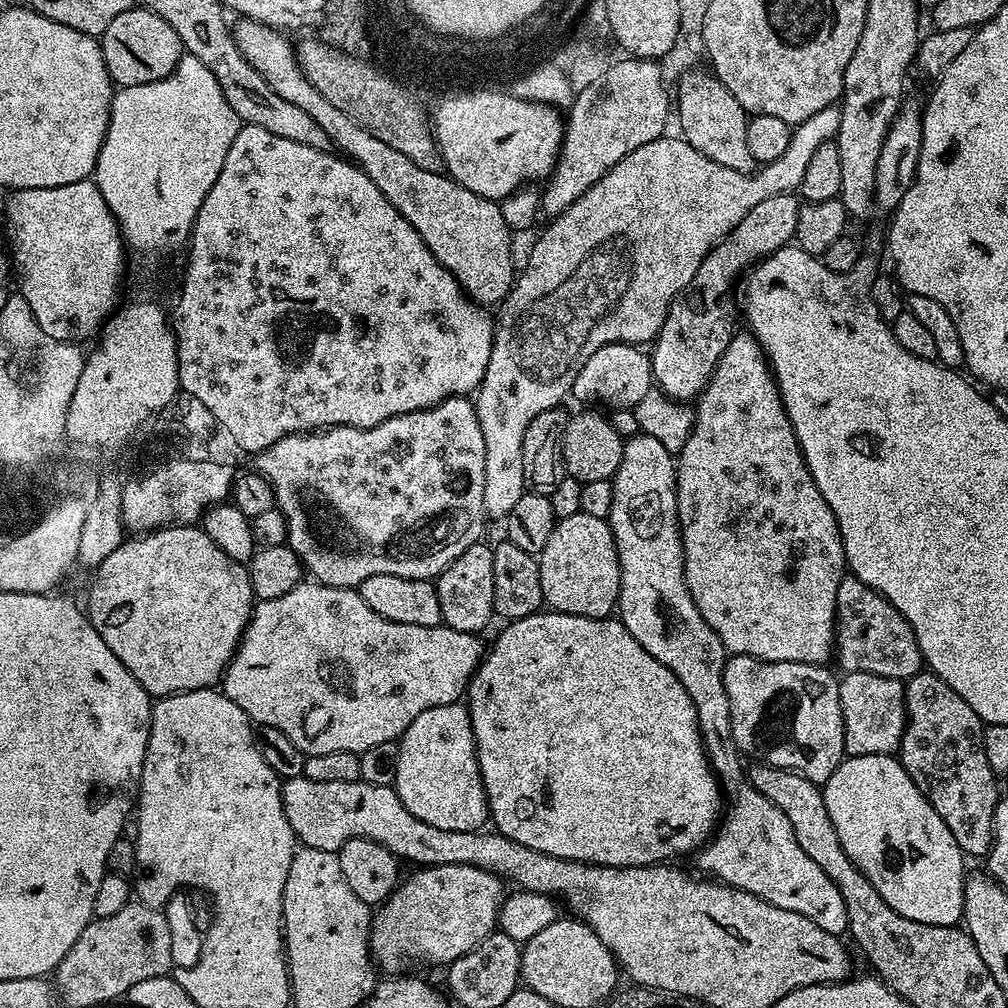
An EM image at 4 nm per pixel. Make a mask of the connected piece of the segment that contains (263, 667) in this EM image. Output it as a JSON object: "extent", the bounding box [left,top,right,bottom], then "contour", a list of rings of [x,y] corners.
{"extent":[222,582,486,757],"contour":[[[301,582],[294,590],[290,590],[290,594],[282,594],[282,598],[261,600],[253,607],[252,616],[248,619],[248,625],[244,627],[244,634],[240,638],[240,644],[236,648],[236,653],[232,656],[232,660],[224,670],[222,691],[225,696],[230,698],[230,702],[242,706],[242,710],[248,715],[248,719],[252,721],[253,725],[274,726],[274,730],[282,730],[282,734],[286,734],[286,738],[290,738],[290,742],[294,742],[294,746],[298,746],[298,750],[302,750],[305,757],[313,756],[314,754],[334,754],[335,752],[355,752],[359,754],[370,750],[370,746],[379,746],[381,742],[399,741],[404,731],[410,726],[410,722],[414,722],[414,718],[418,718],[418,714],[422,714],[422,710],[430,710],[434,706],[446,706],[447,704],[457,703],[467,693],[468,685],[473,683],[476,670],[480,667],[480,662],[486,655],[486,644],[483,644],[480,639],[481,637],[475,632],[463,632],[462,630],[454,630],[453,628],[443,626],[439,628],[434,626],[410,626],[402,622],[394,622],[390,618],[382,618],[382,614],[374,614],[374,610],[370,610],[370,606],[366,606],[366,602],[360,597],[359,591],[354,588],[335,588],[319,582]]]}

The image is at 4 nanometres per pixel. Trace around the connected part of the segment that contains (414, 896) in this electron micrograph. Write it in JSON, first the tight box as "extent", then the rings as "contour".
{"extent":[368,864,506,974],"contour":[[[465,864],[424,866],[413,872],[416,873],[409,880],[407,877],[397,884],[388,899],[375,909],[372,918],[368,950],[372,953],[373,965],[384,974],[403,973],[400,971],[410,967],[415,960],[420,964],[447,966],[462,954],[474,950],[498,928],[500,905],[506,895],[501,877],[482,870],[478,866],[466,866]]]}

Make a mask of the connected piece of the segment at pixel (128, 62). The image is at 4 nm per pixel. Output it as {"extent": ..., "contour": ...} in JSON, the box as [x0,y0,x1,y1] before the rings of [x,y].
{"extent":[99,6,185,88],"contour":[[[134,6],[126,14],[118,14],[110,26],[99,36],[102,58],[113,85],[120,88],[142,86],[146,82],[158,82],[176,69],[180,57],[185,55],[182,42],[174,29],[163,18],[158,18],[149,8]]]}

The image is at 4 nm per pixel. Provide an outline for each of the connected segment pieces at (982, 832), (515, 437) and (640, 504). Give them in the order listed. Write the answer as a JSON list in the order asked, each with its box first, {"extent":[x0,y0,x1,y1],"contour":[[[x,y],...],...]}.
[{"extent":[898,670,1000,857],"contour":[[[930,670],[912,676],[904,689],[908,722],[900,740],[898,759],[949,826],[965,855],[985,857],[992,846],[1000,793],[982,743],[984,723],[961,695]]]},{"extent":[474,106,839,521],"contour":[[[833,106],[818,110],[818,114],[812,114],[810,118],[806,118],[806,122],[797,124],[791,129],[786,150],[773,164],[765,164],[759,171],[751,175],[738,173],[738,171],[727,166],[719,165],[718,162],[711,161],[710,158],[699,153],[694,146],[688,144],[679,135],[665,134],[659,136],[654,142],[646,142],[646,146],[638,146],[638,150],[626,154],[626,158],[622,158],[622,162],[618,162],[603,178],[594,182],[594,186],[590,186],[586,190],[586,194],[582,194],[582,198],[578,198],[561,216],[555,217],[549,223],[552,225],[537,238],[536,245],[529,250],[528,261],[525,262],[524,269],[521,272],[519,269],[512,289],[508,292],[508,297],[499,305],[500,320],[498,316],[494,324],[490,362],[486,366],[484,381],[482,381],[474,396],[479,426],[482,428],[483,442],[486,443],[485,517],[492,519],[493,516],[494,519],[503,521],[512,513],[514,506],[518,506],[518,498],[522,498],[526,491],[524,467],[522,466],[522,442],[526,438],[526,430],[530,426],[530,422],[534,422],[534,418],[538,418],[538,414],[542,414],[551,408],[561,407],[562,401],[560,399],[571,393],[574,378],[578,378],[578,370],[582,370],[582,366],[586,366],[586,358],[590,358],[590,354],[594,354],[594,350],[602,350],[602,346],[607,344],[644,346],[644,343],[647,345],[649,342],[655,341],[656,335],[660,333],[666,322],[666,314],[670,310],[670,306],[680,293],[688,289],[694,274],[698,274],[698,266],[702,266],[709,250],[715,244],[719,244],[725,236],[730,235],[734,226],[738,226],[738,222],[742,222],[742,218],[746,218],[746,214],[750,214],[750,210],[754,210],[754,206],[758,206],[758,202],[766,202],[766,198],[774,198],[799,189],[802,174],[806,174],[806,166],[810,166],[810,158],[814,158],[814,154],[821,146],[835,141],[839,125],[839,107]]]},{"extent":[607,434,848,937],"contour":[[[645,434],[632,436],[624,440],[621,465],[618,466],[611,481],[612,489],[614,490],[614,502],[610,506],[610,514],[608,515],[607,522],[609,526],[611,526],[612,533],[614,534],[614,542],[618,550],[618,562],[620,563],[618,619],[621,624],[626,626],[626,630],[630,630],[630,634],[634,638],[638,638],[638,646],[642,646],[642,650],[646,650],[646,654],[658,658],[658,662],[665,664],[665,666],[676,675],[678,682],[682,682],[682,686],[686,686],[686,694],[690,694],[690,698],[694,702],[694,710],[698,714],[698,726],[700,727],[700,736],[704,740],[704,751],[709,764],[712,766],[712,771],[716,773],[719,779],[723,795],[726,797],[726,807],[723,809],[722,819],[718,824],[718,831],[703,848],[695,853],[694,859],[696,859],[697,866],[701,868],[699,871],[703,873],[705,877],[718,880],[722,884],[729,884],[730,887],[737,888],[743,892],[754,894],[758,898],[762,898],[782,910],[794,910],[794,914],[802,914],[806,918],[810,918],[810,922],[818,922],[818,926],[822,926],[822,930],[826,930],[826,934],[834,934],[835,936],[843,937],[845,933],[848,932],[848,914],[846,912],[846,902],[842,902],[842,894],[838,894],[838,886],[834,886],[834,882],[830,882],[830,878],[826,878],[826,870],[822,870],[822,866],[818,866],[818,862],[814,862],[814,858],[809,858],[806,854],[806,850],[802,850],[802,846],[798,846],[798,838],[794,838],[794,826],[790,826],[790,818],[786,818],[786,814],[782,814],[782,810],[778,810],[778,806],[774,806],[774,802],[770,802],[770,798],[763,796],[763,794],[748,781],[746,764],[743,764],[745,761],[742,759],[742,753],[740,749],[736,747],[736,743],[732,737],[732,727],[730,726],[730,698],[726,698],[726,686],[724,685],[726,649],[722,638],[718,638],[718,634],[714,634],[714,630],[708,625],[706,618],[702,618],[702,614],[698,610],[698,606],[686,586],[684,547],[682,546],[682,538],[680,537],[680,519],[678,518],[678,510],[676,509],[676,460],[674,456],[662,446],[662,442],[654,437]]]}]

